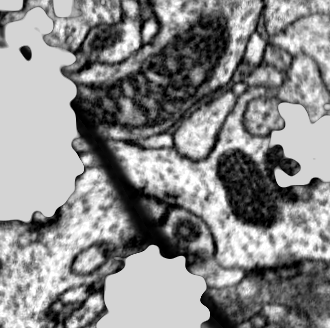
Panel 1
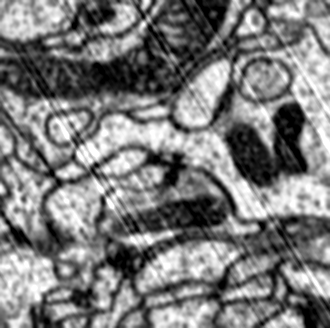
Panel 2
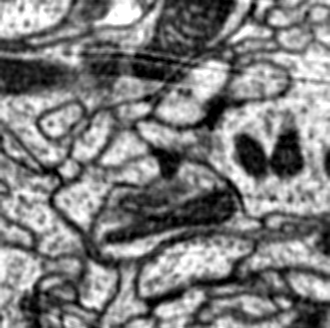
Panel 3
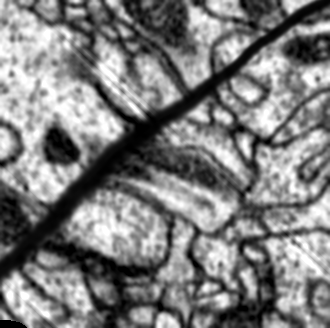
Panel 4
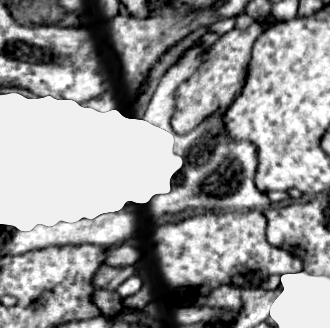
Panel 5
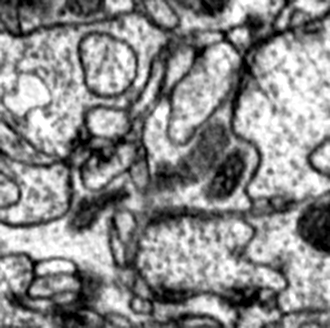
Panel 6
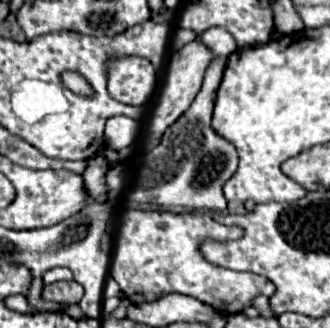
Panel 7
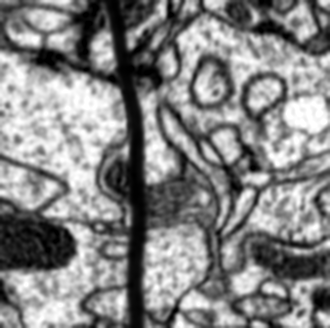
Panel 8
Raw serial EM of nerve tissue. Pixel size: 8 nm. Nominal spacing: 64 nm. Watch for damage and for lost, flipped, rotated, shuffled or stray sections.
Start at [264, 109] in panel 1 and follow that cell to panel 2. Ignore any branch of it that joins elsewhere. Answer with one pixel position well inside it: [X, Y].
[264, 80]

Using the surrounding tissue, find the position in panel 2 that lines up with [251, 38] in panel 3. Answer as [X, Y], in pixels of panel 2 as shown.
[249, 34]

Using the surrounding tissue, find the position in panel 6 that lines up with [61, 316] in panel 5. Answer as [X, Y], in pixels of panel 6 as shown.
[10, 323]

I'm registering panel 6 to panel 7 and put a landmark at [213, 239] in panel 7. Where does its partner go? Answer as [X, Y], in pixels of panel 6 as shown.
[231, 237]

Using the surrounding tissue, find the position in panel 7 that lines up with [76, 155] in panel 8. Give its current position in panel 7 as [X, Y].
[262, 134]

